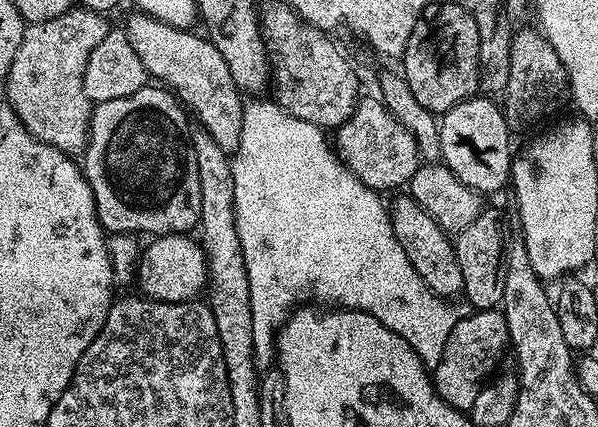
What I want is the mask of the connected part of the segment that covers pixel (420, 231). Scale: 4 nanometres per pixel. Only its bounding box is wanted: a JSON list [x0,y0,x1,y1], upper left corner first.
[389,196,464,299]

